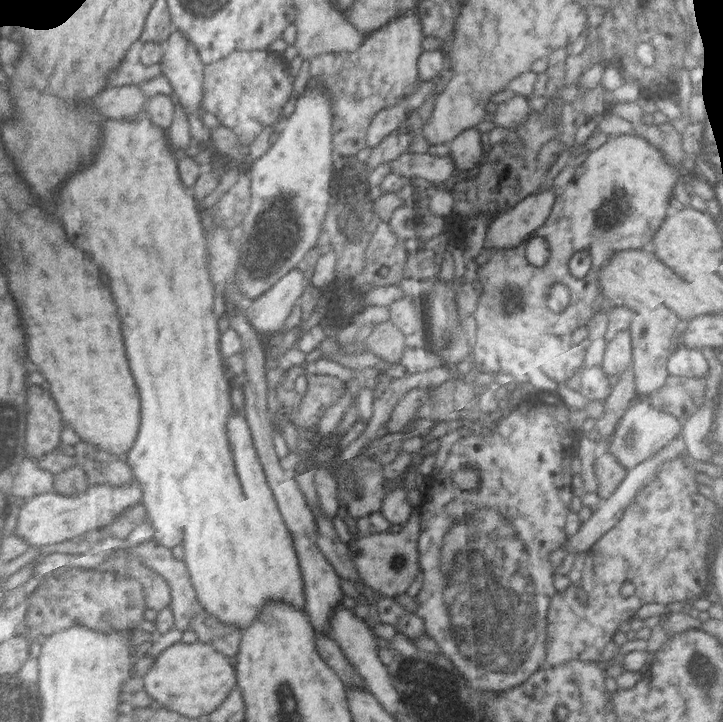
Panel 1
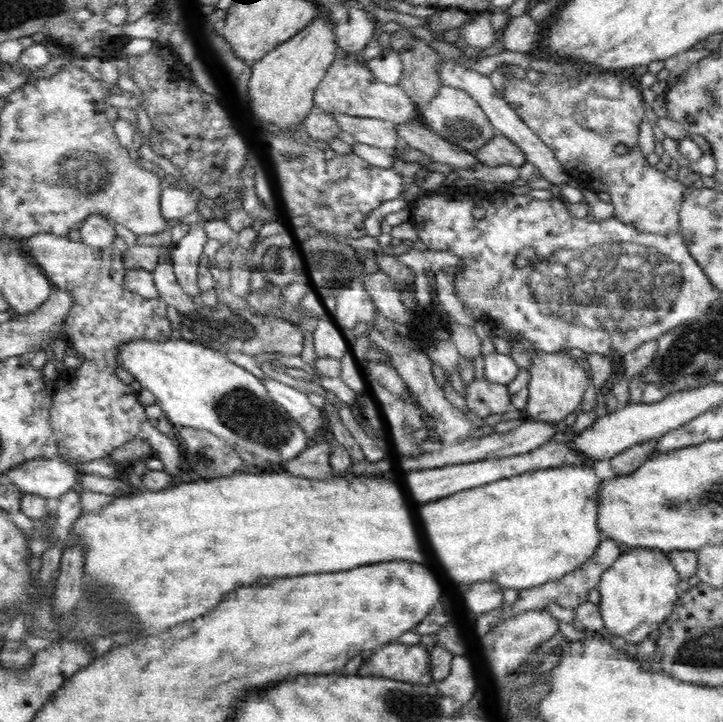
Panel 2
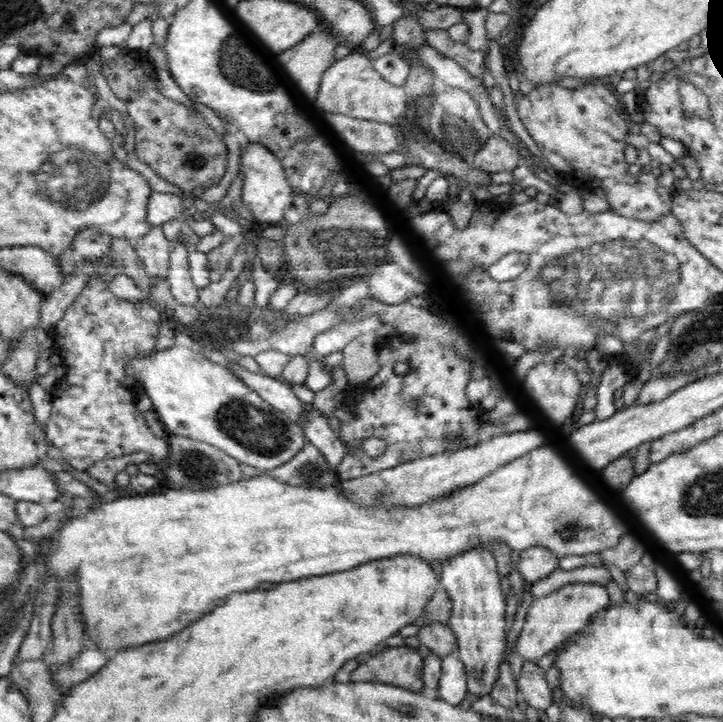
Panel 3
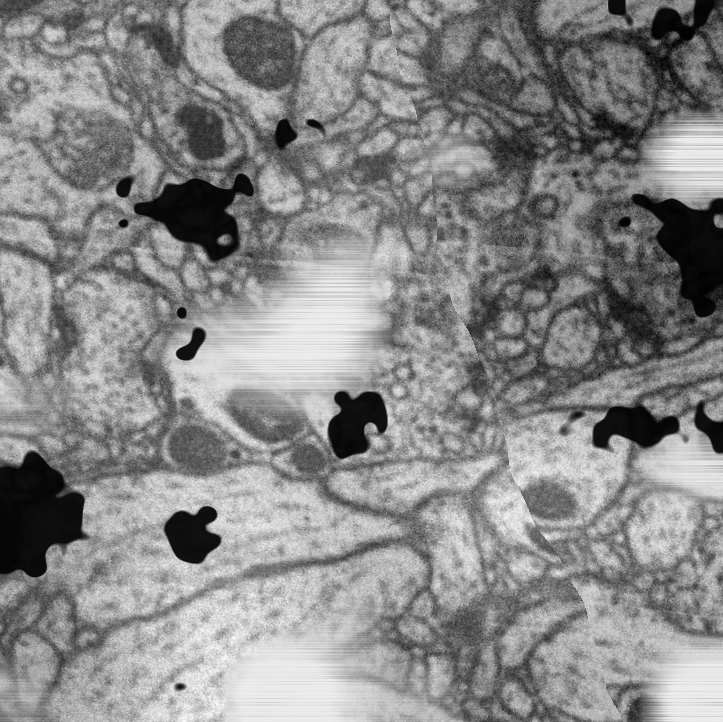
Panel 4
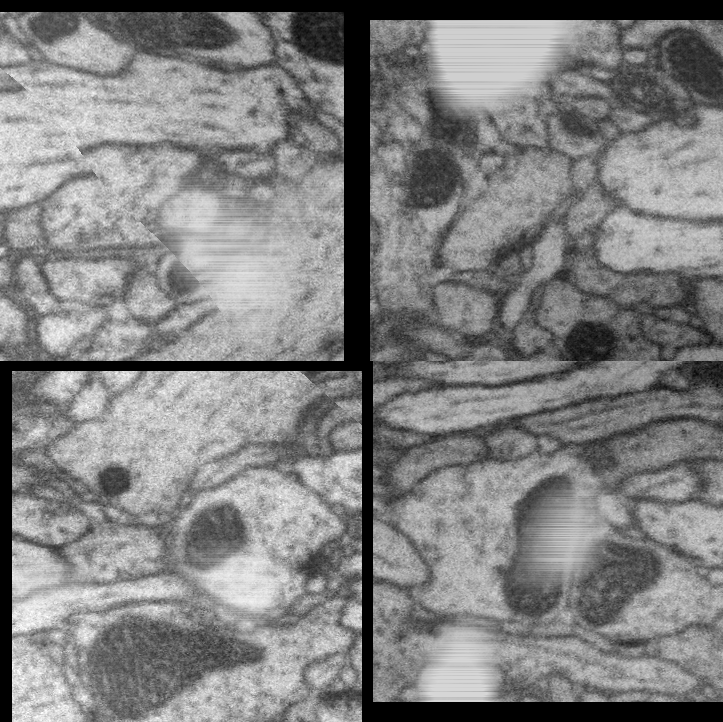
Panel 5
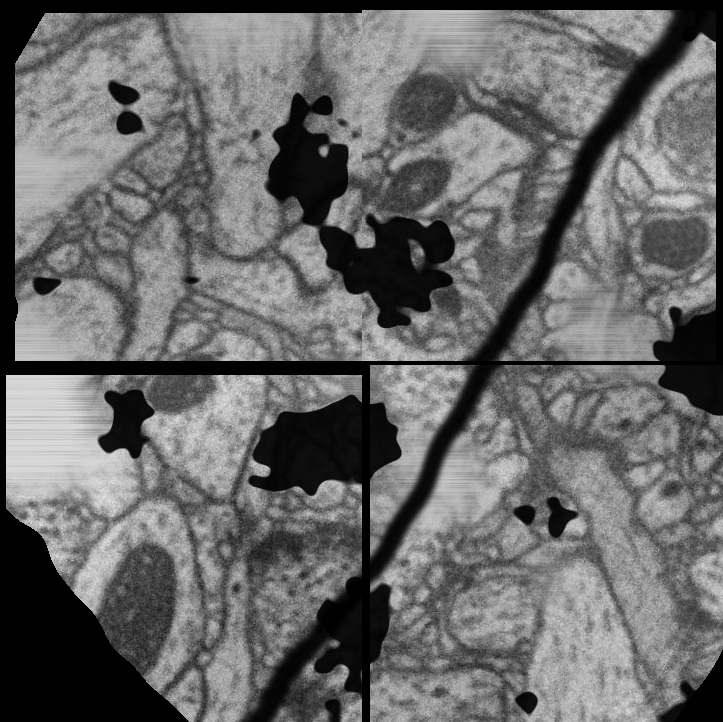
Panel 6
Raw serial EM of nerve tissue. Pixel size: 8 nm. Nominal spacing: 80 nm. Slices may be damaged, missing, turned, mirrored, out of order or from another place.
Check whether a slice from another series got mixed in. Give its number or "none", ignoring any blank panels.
5

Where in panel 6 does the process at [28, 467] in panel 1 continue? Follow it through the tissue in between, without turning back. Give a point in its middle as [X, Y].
[135, 208]

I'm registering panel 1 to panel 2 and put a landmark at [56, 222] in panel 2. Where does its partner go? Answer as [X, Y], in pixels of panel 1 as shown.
[433, 29]

